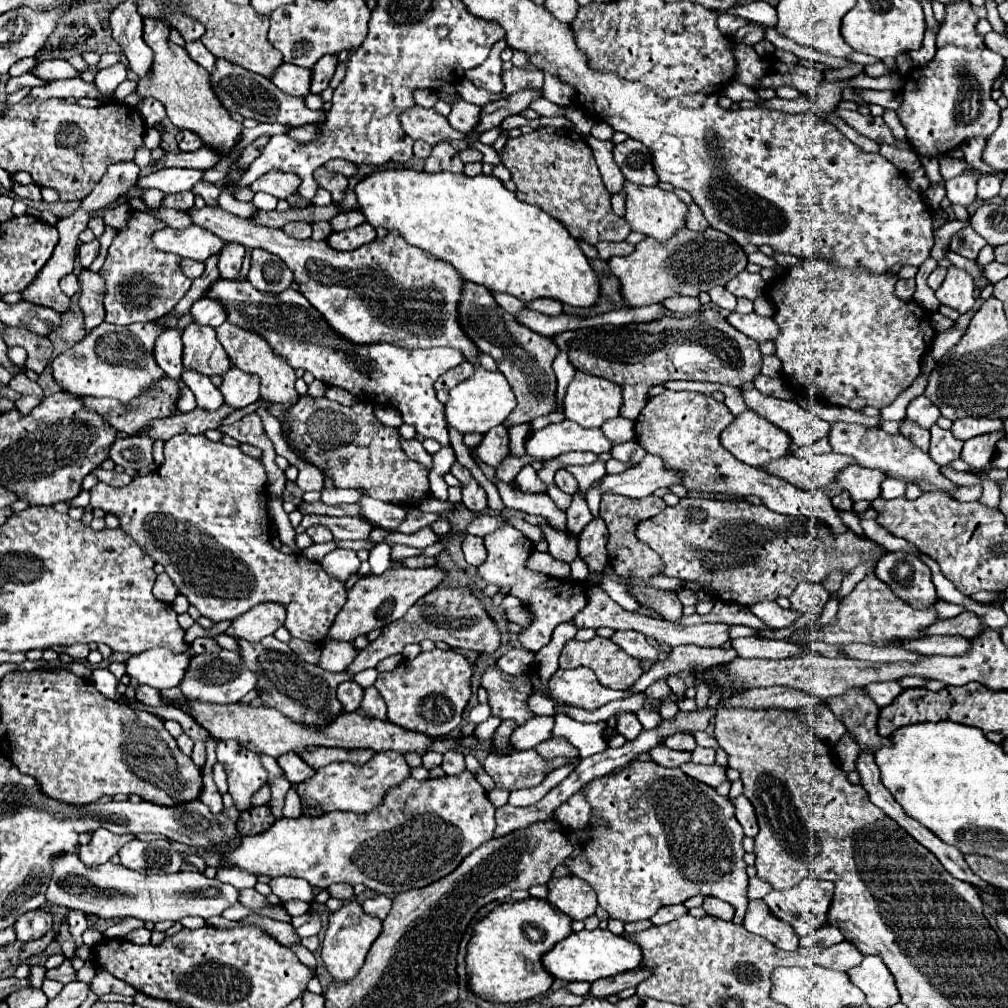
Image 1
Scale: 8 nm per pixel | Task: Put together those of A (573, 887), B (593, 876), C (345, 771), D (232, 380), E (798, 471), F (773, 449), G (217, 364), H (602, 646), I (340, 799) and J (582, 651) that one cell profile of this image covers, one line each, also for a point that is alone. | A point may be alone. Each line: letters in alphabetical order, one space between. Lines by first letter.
A
B
C I
D
E
F
G
H J

